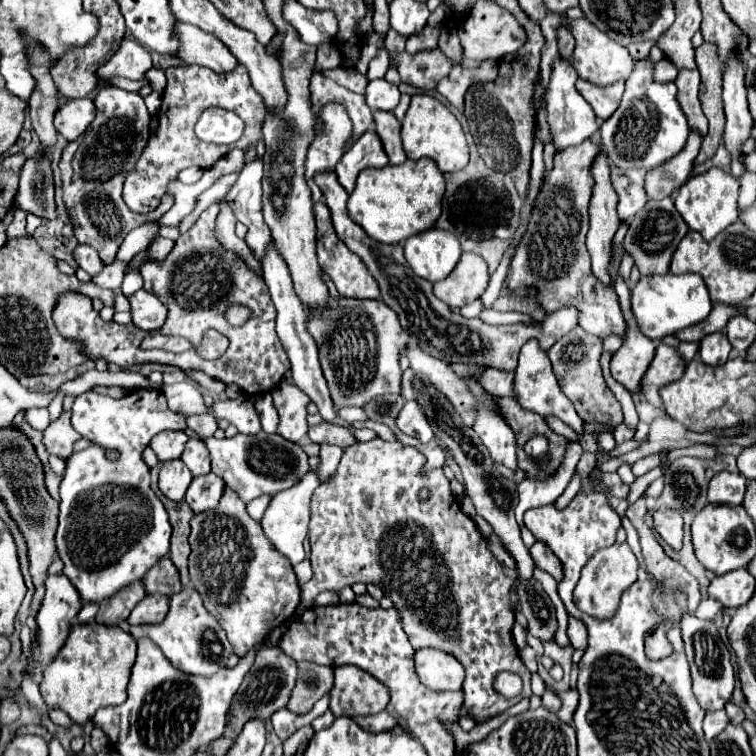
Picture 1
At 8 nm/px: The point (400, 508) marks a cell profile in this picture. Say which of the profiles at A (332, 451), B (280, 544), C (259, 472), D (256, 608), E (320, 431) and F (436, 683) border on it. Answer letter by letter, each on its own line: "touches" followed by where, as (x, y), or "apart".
A: touches (334, 469)
B: touches (309, 508)
C: apart
D: touches (299, 594)
E: touches (351, 445)
F: touches (452, 656)

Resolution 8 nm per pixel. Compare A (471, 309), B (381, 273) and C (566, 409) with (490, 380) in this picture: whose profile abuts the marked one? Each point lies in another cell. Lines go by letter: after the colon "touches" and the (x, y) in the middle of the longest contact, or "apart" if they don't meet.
A: apart
B: touches (500, 369)
C: touches (513, 386)

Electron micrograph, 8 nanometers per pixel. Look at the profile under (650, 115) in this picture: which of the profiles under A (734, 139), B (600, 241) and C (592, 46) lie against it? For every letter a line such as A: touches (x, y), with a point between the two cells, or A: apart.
A: apart
B: touches (606, 156)
C: touches (631, 72)

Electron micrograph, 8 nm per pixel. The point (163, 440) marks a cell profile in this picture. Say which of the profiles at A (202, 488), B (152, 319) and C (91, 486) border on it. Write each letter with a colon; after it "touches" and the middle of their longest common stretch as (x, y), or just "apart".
A: apart
B: apart
C: touches (164, 430)

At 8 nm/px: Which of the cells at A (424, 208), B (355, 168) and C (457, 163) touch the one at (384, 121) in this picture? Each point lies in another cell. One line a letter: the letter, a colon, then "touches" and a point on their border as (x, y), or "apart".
A: touches (398, 164)
B: touches (382, 145)
C: touches (402, 141)

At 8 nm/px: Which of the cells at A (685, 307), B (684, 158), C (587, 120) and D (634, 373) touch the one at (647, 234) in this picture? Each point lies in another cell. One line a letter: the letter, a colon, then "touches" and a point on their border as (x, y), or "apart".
A: touches (655, 273)
B: touches (659, 199)
C: apart
D: touches (624, 236)

